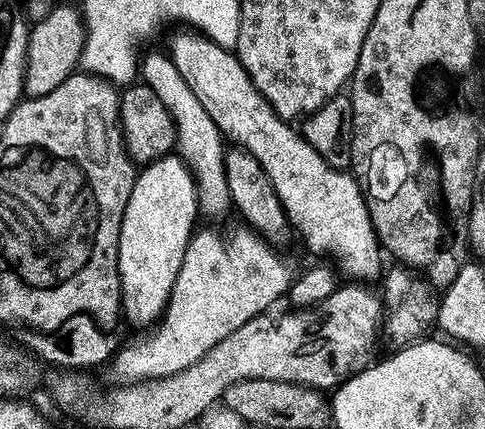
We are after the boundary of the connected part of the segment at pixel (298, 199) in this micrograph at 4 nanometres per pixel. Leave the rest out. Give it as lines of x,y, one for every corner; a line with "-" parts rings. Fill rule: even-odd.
181,29
181,32
170,41
167,46
167,54
173,60
175,69
187,81
191,93
199,97
199,105
211,113
211,121
221,130
226,140
232,141
236,146
244,147
263,165
275,193
285,210
285,216
294,228
301,230
301,239
317,255
330,255
341,262
339,271
349,281
369,281
382,274
381,255
383,248
377,240
377,234
373,228
373,222
369,216
369,204
365,198
365,192
358,180
348,170
333,167
309,142
304,134
297,131
292,122
280,119
271,109
271,105
259,93
259,89
253,83
253,79
245,72
243,65
237,60
232,50
220,47
218,43
208,39
207,36
193,29

